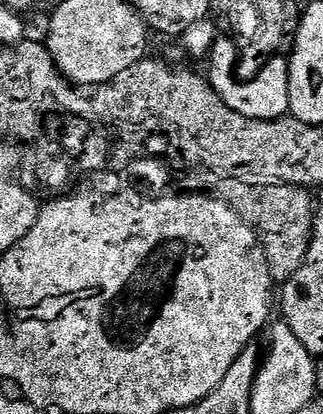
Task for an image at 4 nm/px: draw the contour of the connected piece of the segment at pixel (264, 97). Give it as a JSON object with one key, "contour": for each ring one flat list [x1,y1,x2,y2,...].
{"contour":[[225,35,217,36,211,53,207,56,206,77,220,97,235,112,254,120,280,119,289,114,289,69,285,58,269,58,261,67,258,75,244,83,236,78,236,65,240,52,236,44]]}

